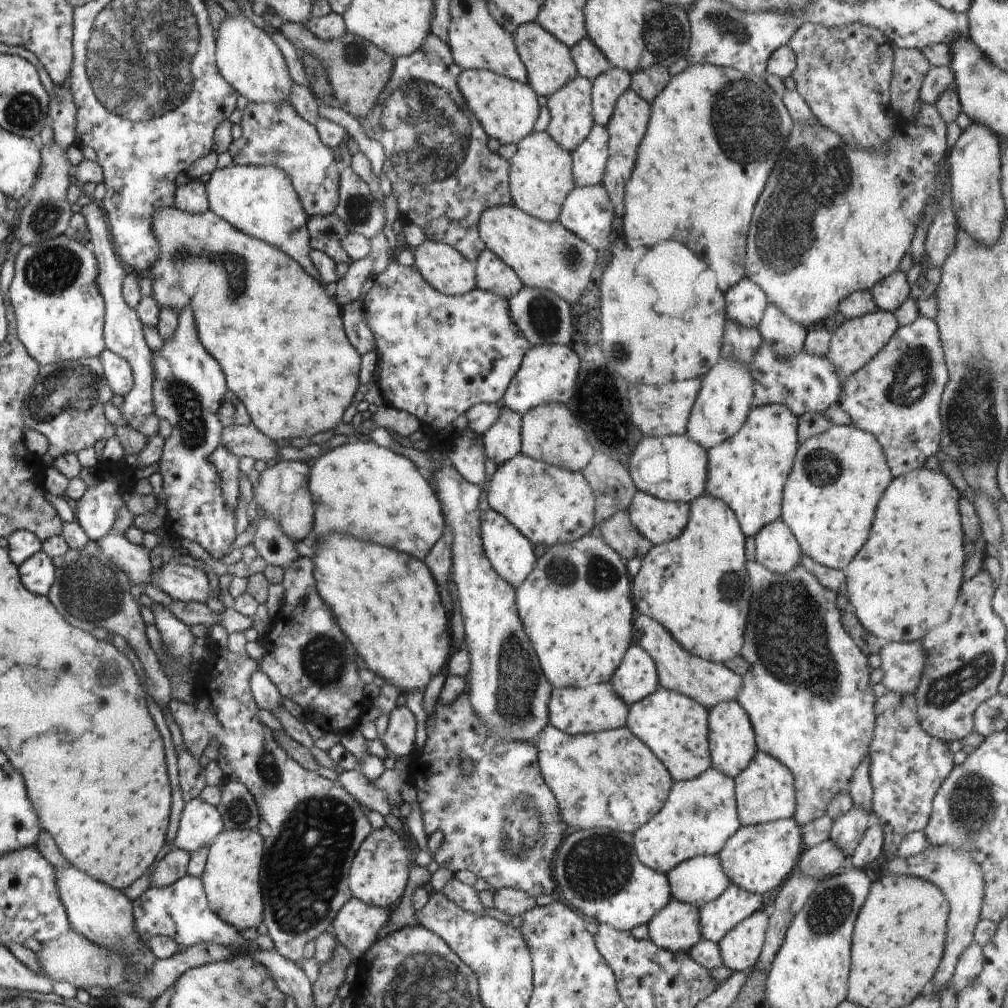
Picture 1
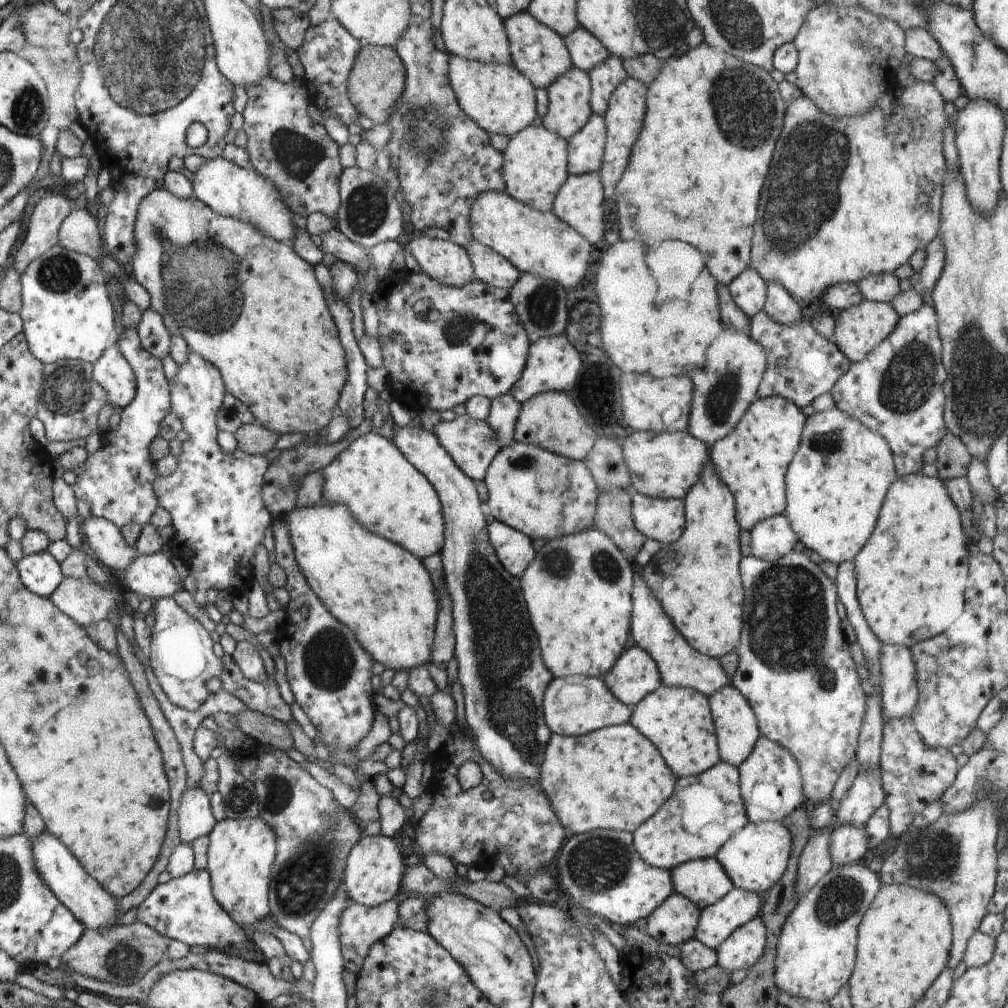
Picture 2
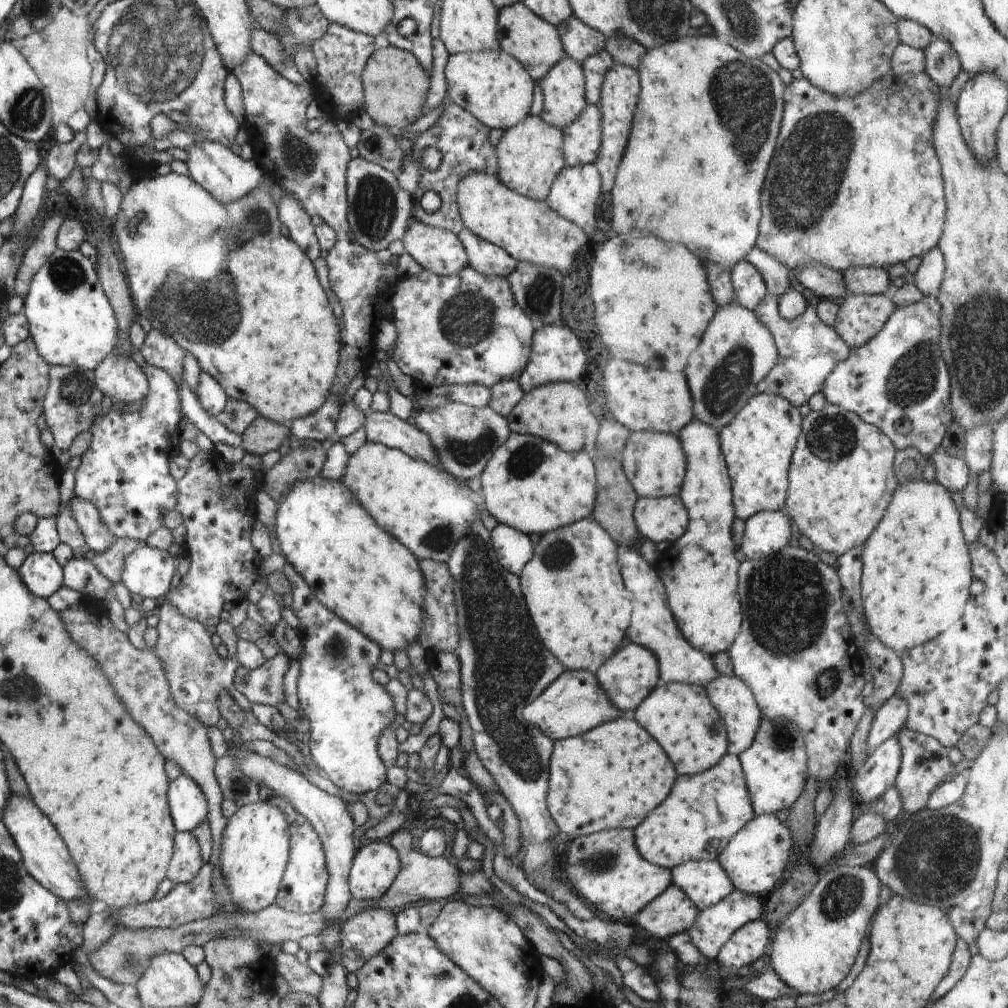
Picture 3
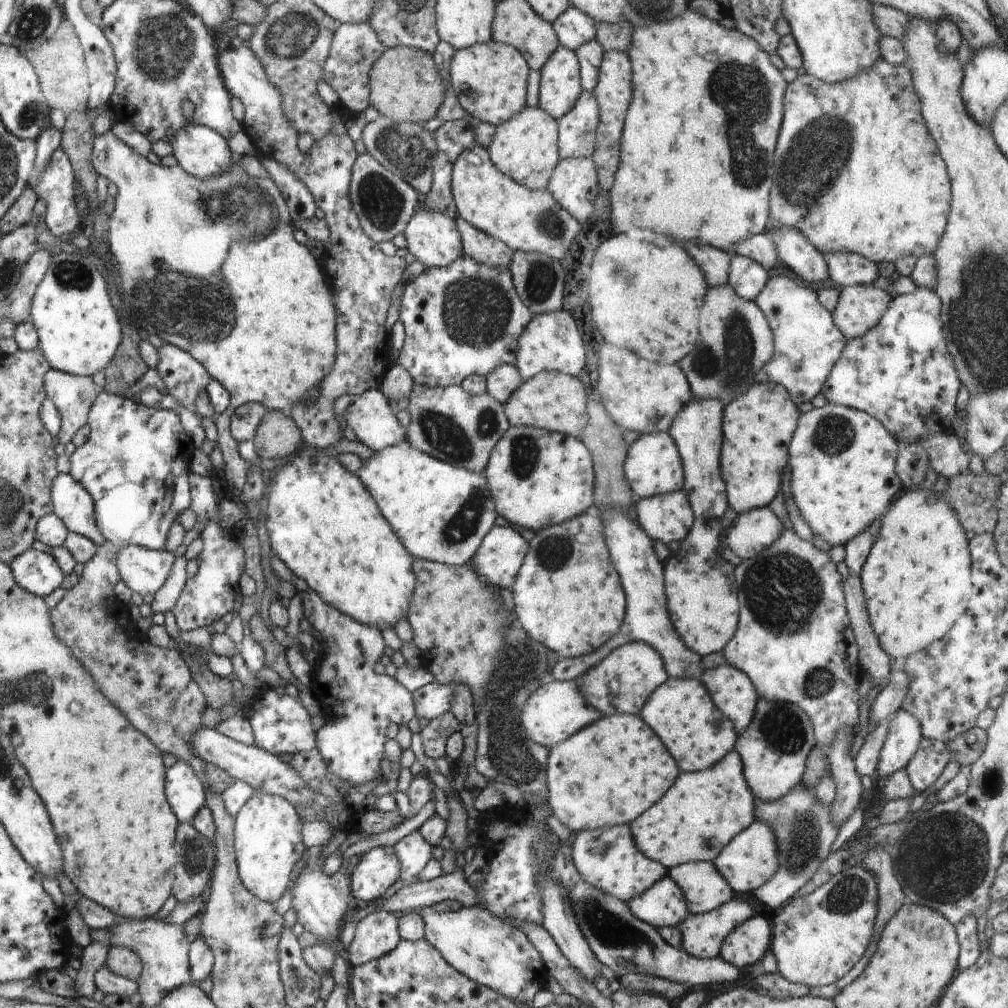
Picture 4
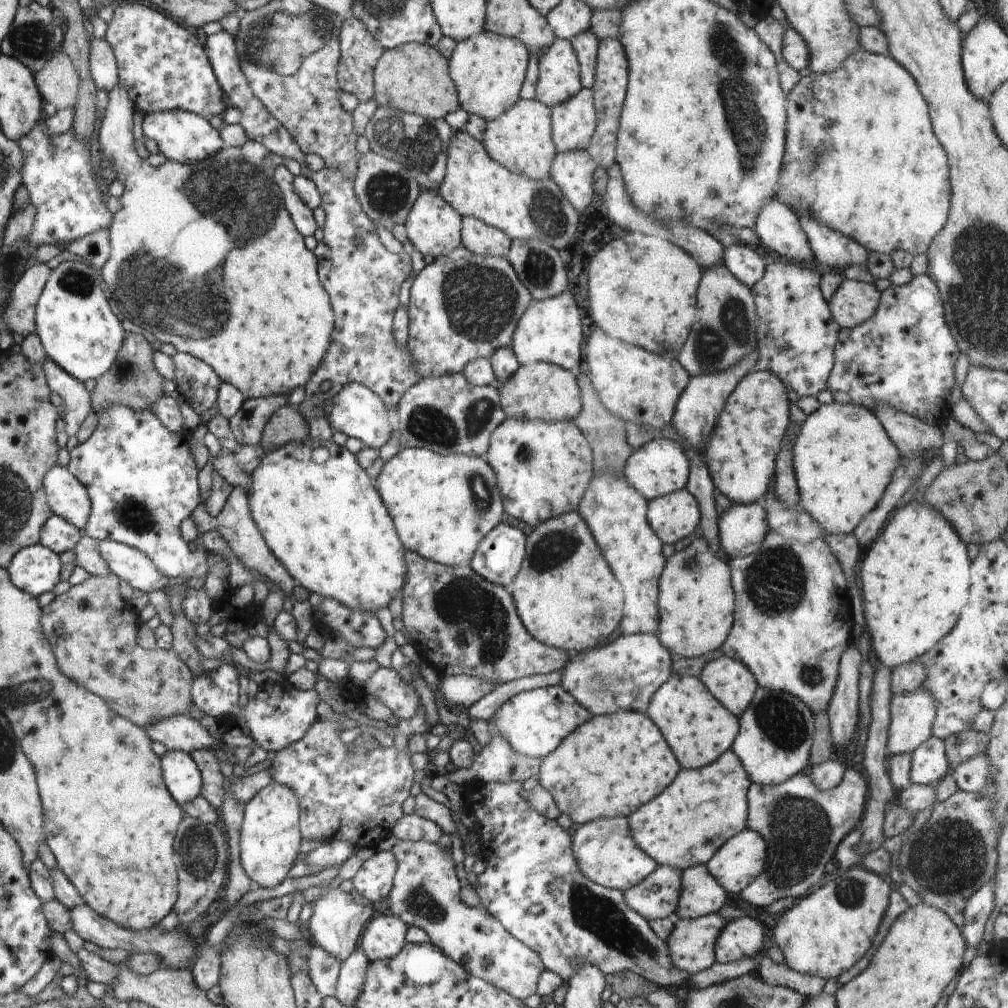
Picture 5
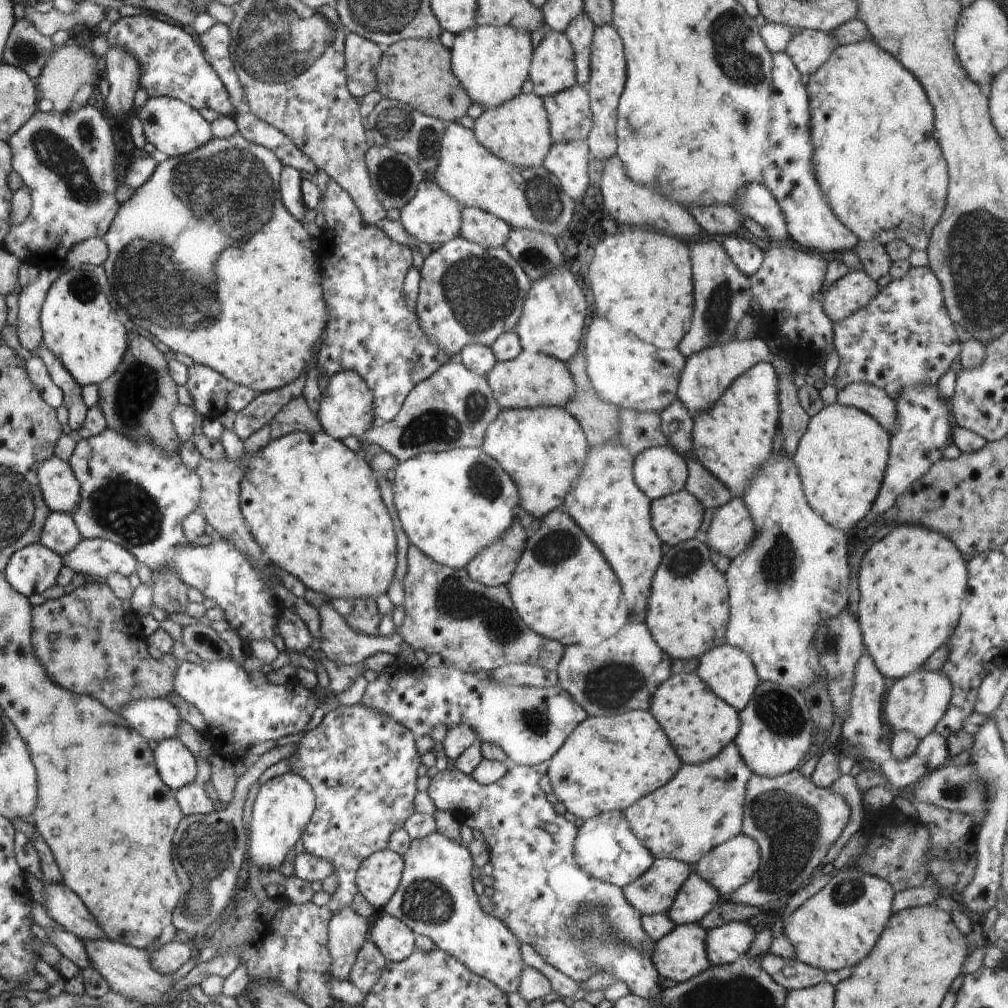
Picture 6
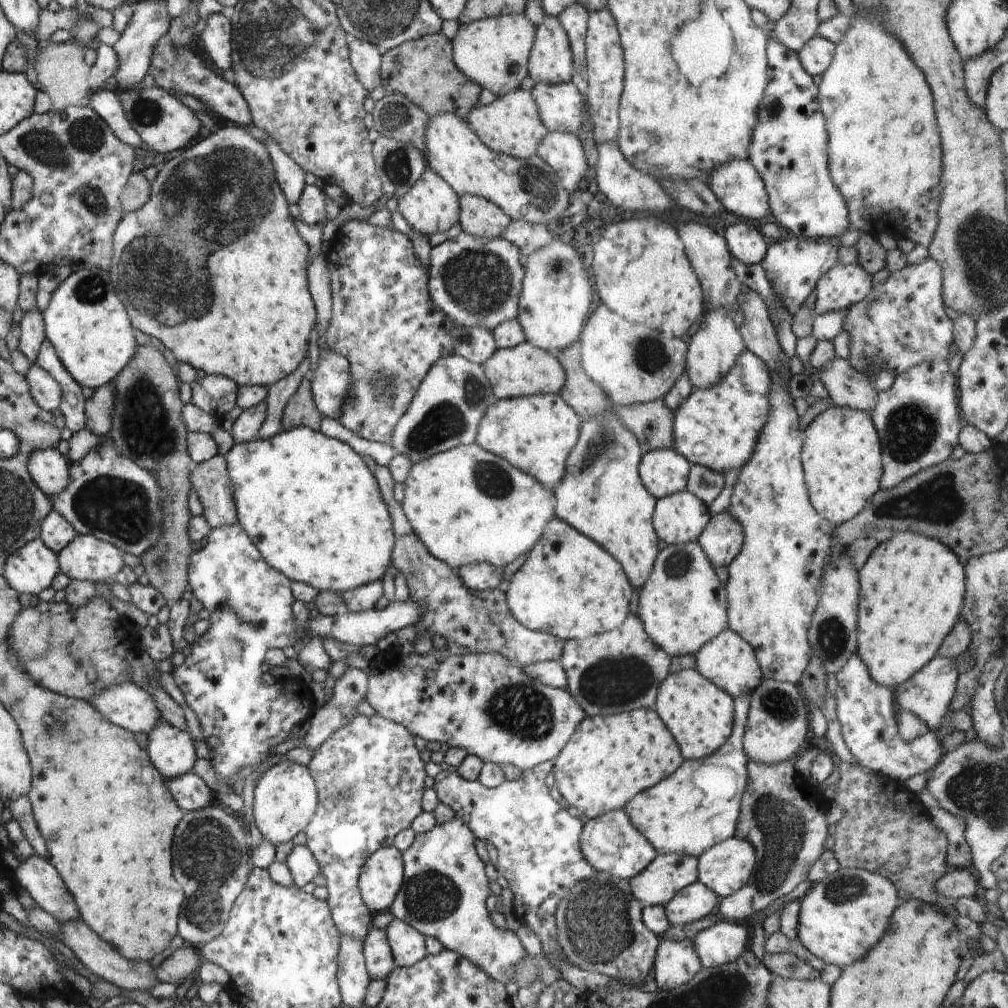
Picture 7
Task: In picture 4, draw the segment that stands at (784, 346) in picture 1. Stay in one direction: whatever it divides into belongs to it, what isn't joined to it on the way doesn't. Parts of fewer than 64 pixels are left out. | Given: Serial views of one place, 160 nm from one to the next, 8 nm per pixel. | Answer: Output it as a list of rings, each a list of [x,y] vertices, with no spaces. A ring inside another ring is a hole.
[[[759,234],[748,237],[745,241],[736,243],[733,248],[736,254],[761,264],[767,271],[774,268],[780,260],[774,241],[768,234]]]

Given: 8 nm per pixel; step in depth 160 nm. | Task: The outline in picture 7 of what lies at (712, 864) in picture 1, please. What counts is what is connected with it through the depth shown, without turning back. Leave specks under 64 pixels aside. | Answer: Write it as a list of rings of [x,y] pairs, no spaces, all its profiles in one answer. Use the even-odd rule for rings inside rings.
[[[696,880],[667,903],[666,917],[671,925],[688,925],[708,916],[719,902],[712,890]]]

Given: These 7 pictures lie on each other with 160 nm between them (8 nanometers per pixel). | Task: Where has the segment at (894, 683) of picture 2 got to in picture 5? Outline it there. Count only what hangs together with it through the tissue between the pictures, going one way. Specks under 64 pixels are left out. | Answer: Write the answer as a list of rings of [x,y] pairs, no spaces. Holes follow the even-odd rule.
[[[849,764],[843,774],[843,779],[836,788],[821,791],[812,782],[811,776],[806,772],[798,773],[786,782],[776,786],[762,786],[751,783],[747,790],[748,822],[747,828],[755,830],[762,835],[766,843],[766,860],[763,871],[751,882],[740,896],[750,904],[759,907],[769,907],[774,901],[784,897],[804,896],[814,884],[822,880],[826,874],[826,864],[835,860],[837,846],[846,835],[858,828],[863,816],[864,802],[866,802],[866,787],[862,774]]]

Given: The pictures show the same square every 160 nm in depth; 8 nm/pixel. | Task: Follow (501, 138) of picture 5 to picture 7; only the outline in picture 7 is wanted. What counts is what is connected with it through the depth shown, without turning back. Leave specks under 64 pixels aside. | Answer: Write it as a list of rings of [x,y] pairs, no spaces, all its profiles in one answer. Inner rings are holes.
[[[518,88],[504,96],[498,96],[488,106],[478,103],[470,110],[466,121],[480,141],[493,152],[503,153],[513,158],[531,158],[536,155],[540,140],[548,132],[539,117],[540,114],[531,92]]]

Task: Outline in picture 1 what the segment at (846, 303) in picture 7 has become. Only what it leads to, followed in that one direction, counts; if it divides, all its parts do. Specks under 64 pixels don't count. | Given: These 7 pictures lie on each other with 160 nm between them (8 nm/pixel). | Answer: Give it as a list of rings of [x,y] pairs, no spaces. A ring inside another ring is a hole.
[[[878,310],[853,319],[845,318],[843,324],[832,331],[829,351],[825,356],[834,365],[842,385],[851,374],[860,370],[888,344],[899,325],[894,313]]]

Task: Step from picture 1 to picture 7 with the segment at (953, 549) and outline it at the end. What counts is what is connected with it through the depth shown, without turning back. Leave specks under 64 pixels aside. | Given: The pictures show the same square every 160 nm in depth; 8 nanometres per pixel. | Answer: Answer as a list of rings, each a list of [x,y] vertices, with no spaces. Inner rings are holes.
[[[898,532],[890,540],[878,544],[864,568],[858,571],[858,579],[857,654],[873,682],[894,690],[935,658],[944,638],[960,620],[966,591],[965,567],[942,542],[912,532]]]

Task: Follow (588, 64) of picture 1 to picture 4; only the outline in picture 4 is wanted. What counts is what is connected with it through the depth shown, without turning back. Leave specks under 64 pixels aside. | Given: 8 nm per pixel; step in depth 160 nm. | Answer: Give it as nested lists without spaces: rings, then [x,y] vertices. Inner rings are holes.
[[[574,6],[568,7],[552,23],[559,44],[575,52],[584,43],[595,39],[596,21]]]

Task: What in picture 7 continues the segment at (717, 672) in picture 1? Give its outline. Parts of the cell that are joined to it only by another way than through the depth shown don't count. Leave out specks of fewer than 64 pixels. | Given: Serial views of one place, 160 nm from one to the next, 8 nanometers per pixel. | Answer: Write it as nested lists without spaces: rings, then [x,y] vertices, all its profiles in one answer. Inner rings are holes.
[[[612,408],[606,410],[598,419],[582,419],[580,422],[580,436],[577,444],[570,450],[566,458],[566,470],[560,484],[554,492],[554,515],[560,521],[583,536],[596,542],[604,548],[617,562],[620,562],[632,588],[640,591],[658,557],[658,536],[654,531],[653,514],[657,499],[646,490],[639,474],[642,450],[638,445],[636,436],[622,424],[622,420],[613,412]]]

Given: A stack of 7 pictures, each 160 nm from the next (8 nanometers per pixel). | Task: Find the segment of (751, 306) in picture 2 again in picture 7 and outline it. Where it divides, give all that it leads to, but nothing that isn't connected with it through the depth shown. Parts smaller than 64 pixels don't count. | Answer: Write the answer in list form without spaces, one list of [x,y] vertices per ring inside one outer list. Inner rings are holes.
[[[750,221],[732,224],[726,228],[724,239],[729,252],[747,265],[763,263],[768,252],[759,224]]]

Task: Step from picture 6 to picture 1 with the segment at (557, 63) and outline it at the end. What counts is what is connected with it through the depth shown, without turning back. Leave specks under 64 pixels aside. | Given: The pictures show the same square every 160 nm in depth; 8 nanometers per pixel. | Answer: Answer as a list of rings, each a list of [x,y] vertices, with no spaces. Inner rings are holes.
[[[578,75],[547,98],[551,112],[547,133],[569,153],[595,125],[591,105],[592,82]]]

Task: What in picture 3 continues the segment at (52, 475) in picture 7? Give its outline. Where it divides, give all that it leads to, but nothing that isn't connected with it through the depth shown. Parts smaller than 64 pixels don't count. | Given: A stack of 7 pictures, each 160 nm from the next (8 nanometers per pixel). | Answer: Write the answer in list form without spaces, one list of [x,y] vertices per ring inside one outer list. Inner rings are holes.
[[[75,495],[68,506],[71,508],[76,522],[79,523],[80,530],[83,531],[86,551],[98,554],[106,552],[118,540],[107,527],[100,510],[94,504]]]

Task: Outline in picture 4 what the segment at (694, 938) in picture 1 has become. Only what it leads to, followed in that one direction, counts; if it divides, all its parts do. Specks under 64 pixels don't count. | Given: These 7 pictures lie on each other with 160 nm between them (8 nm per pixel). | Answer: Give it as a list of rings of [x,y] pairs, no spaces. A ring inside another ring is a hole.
[[[668,875],[655,882],[640,897],[633,898],[628,906],[637,919],[653,927],[676,927],[690,913],[682,889]]]

